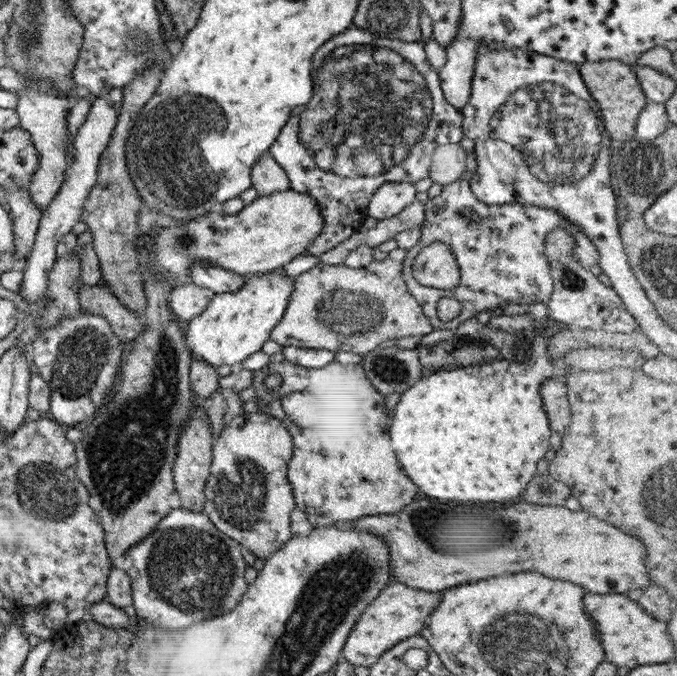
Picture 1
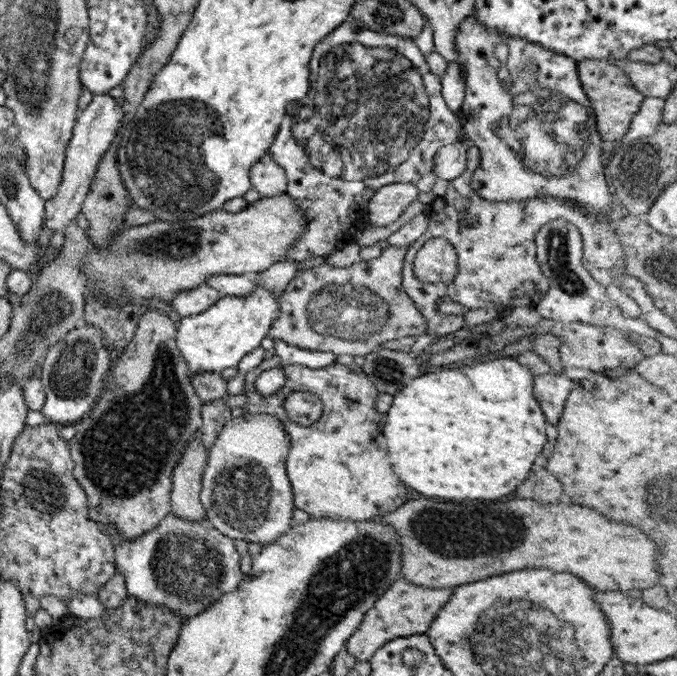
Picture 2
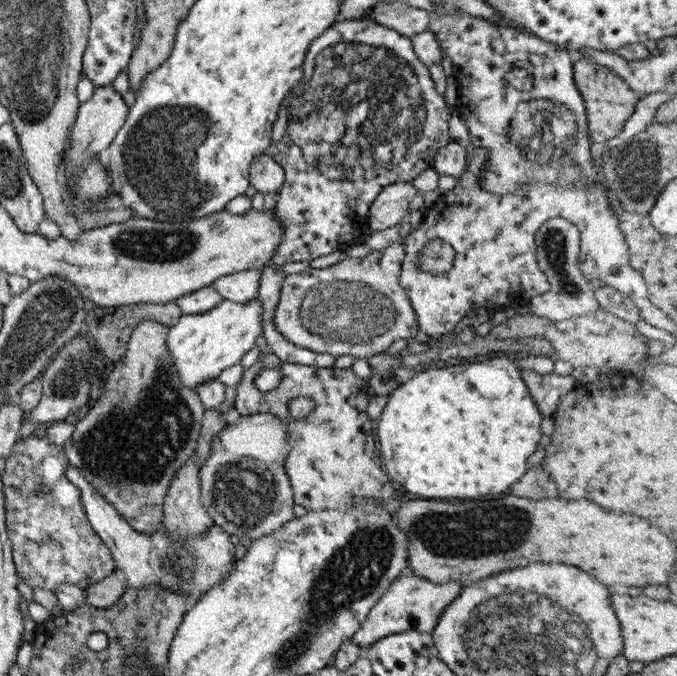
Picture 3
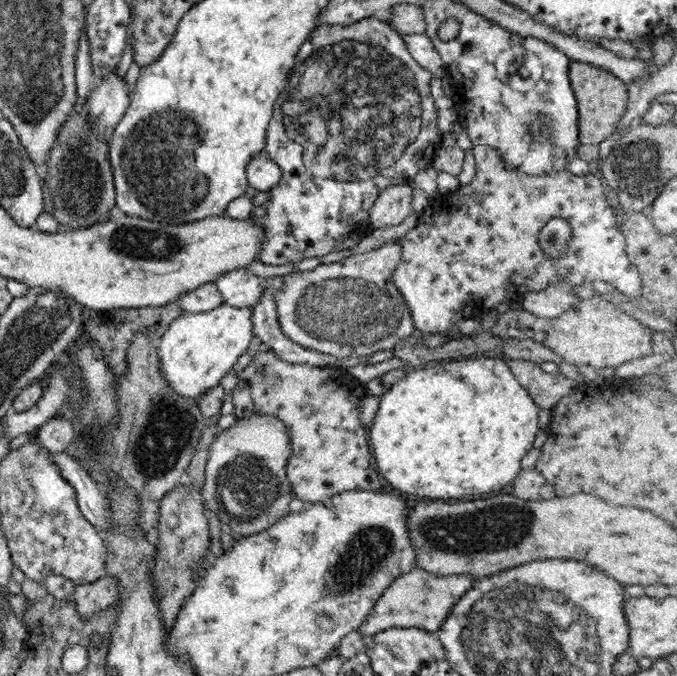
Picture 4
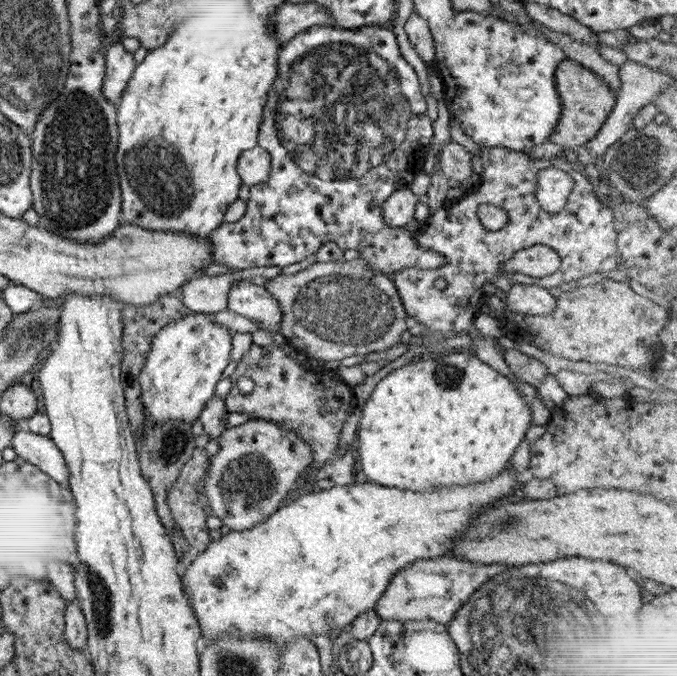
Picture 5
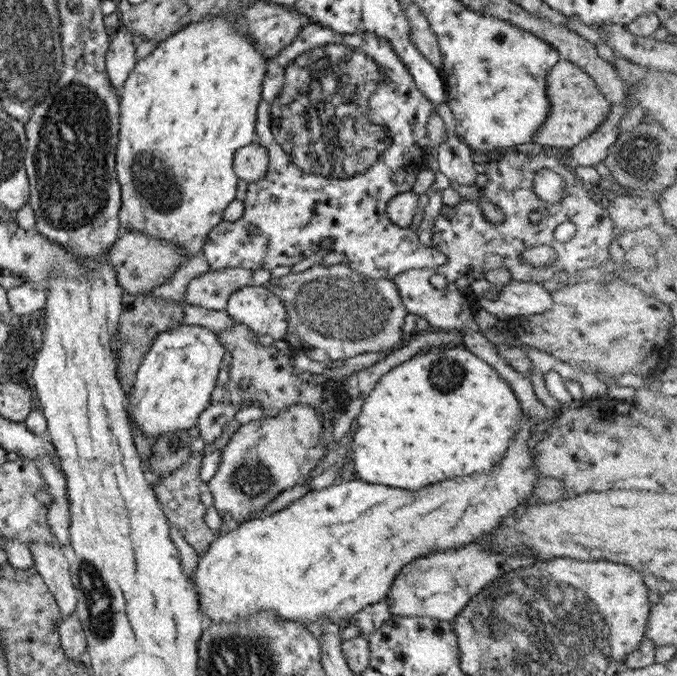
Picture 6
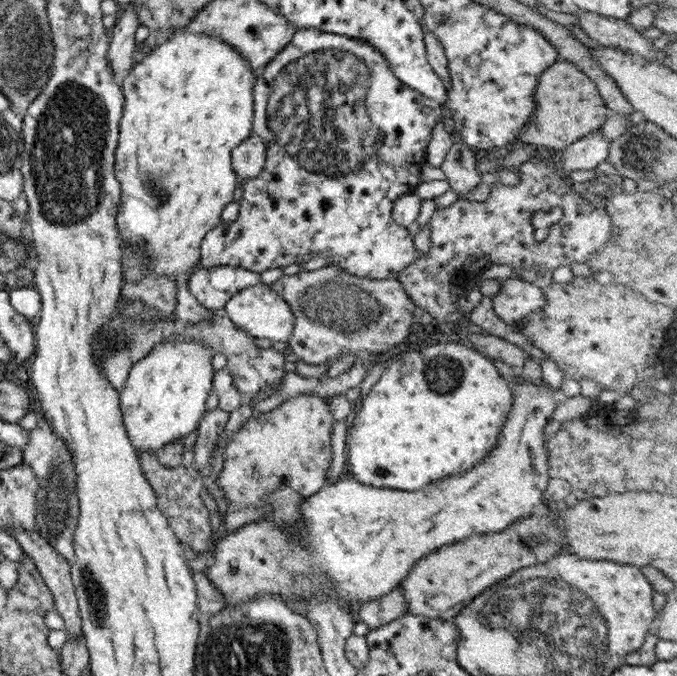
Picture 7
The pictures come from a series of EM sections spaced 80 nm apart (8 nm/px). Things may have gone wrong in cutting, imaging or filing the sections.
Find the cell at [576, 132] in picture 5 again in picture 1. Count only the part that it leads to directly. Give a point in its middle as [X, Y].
[613, 84]

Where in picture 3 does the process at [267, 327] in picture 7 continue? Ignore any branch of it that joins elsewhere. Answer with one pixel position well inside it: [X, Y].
[243, 286]

